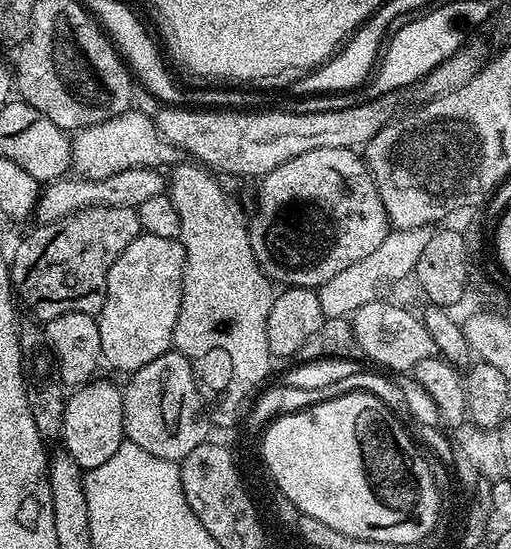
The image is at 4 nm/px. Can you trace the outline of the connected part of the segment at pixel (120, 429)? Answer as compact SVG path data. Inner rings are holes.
M95 378L77 388L67 398L63 413L61 446L83 472L96 469L96 465L104 465L104 461L108 461L108 457L112 457L112 453L116 453L116 449L120 449L120 445L126 439L123 388L102 378Z

